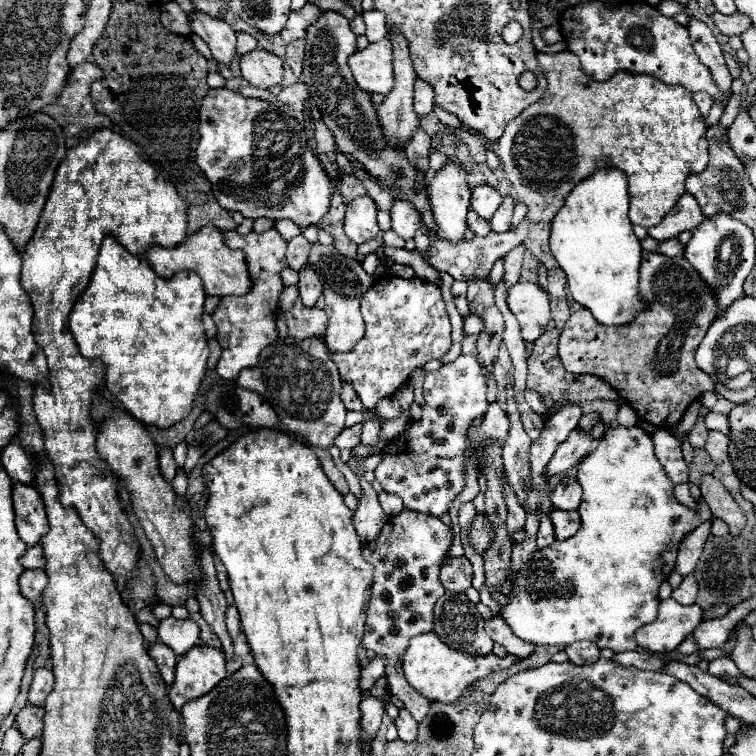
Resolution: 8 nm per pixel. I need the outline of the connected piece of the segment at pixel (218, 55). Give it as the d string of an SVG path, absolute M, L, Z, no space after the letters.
M193 10L189 14L189 28L193 34L201 36L207 42L217 62L229 66L231 58L235 56L235 32L223 18L207 16L205 12Z

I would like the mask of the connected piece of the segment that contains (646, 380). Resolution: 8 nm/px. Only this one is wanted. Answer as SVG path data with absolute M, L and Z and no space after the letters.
M655 250L643 254L639 298L647 302L647 306L637 312L631 324L603 326L591 316L591 312L587 312L587 308L579 308L577 312L573 312L559 338L559 358L565 370L573 374L595 374L607 380L619 392L619 396L631 404L641 420L657 428L671 430L681 420L691 402L699 400L701 394L715 390L713 380L695 364L695 350L701 344L707 328L715 320L717 304L707 284L699 280L699 274L685 258L669 258Z

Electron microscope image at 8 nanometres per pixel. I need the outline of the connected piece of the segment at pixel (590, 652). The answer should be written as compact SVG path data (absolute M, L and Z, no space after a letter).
M587 640L569 644L565 652L573 664L593 664L599 660L599 648Z

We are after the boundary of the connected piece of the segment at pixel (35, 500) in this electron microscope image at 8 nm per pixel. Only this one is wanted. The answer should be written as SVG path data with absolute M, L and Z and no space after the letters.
M13 484L13 508L15 508L15 524L19 538L27 546L39 544L41 536L49 532L45 506L41 494L31 484Z

